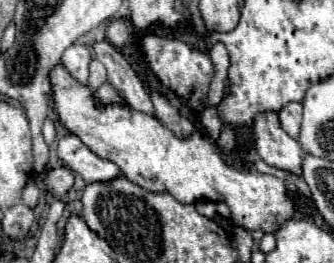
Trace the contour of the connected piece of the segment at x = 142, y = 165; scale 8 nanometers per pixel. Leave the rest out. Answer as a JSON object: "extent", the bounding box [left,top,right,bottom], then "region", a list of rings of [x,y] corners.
{"extent":[49,65,297,233],"region":[[[61,65],[49,73],[49,81],[59,123],[77,135],[93,153],[117,163],[121,173],[135,185],[151,193],[167,191],[181,203],[197,203],[203,199],[213,203],[225,201],[231,209],[231,223],[247,231],[275,233],[281,223],[295,217],[297,209],[287,195],[287,183],[283,179],[229,167],[219,157],[215,143],[199,131],[189,139],[179,139],[157,117],[121,105],[101,107],[91,87],[77,83]]]}

